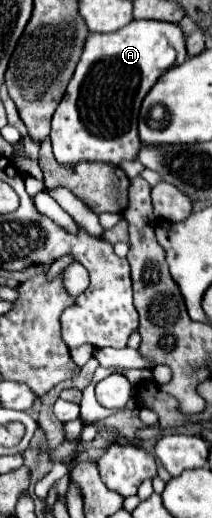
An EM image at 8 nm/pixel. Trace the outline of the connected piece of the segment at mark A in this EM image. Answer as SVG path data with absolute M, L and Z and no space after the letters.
M145 19L131 21L125 29L119 29L115 33L91 33L85 41L85 51L77 63L75 75L71 77L69 87L51 121L51 143L57 163L75 165L81 161L101 161L87 157L103 157L103 163L117 165L123 159L135 159L139 151L137 117L141 101L167 69L179 65L185 59L185 35L179 23L157 23Z

